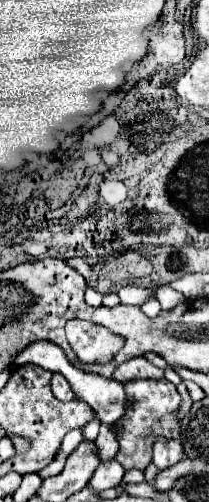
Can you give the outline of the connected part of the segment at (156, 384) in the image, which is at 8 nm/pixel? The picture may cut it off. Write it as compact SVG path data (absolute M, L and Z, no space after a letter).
M133 379L123 383L125 385L125 397L127 397L127 409L125 415L121 417L119 425L121 429L117 429L117 441L119 441L119 453L115 455L115 459L123 465L125 471L129 469L141 469L145 471L151 461L153 461L153 443L157 437L165 437L165 439L179 439L179 403L181 397L175 389L173 383L169 383L167 379Z

